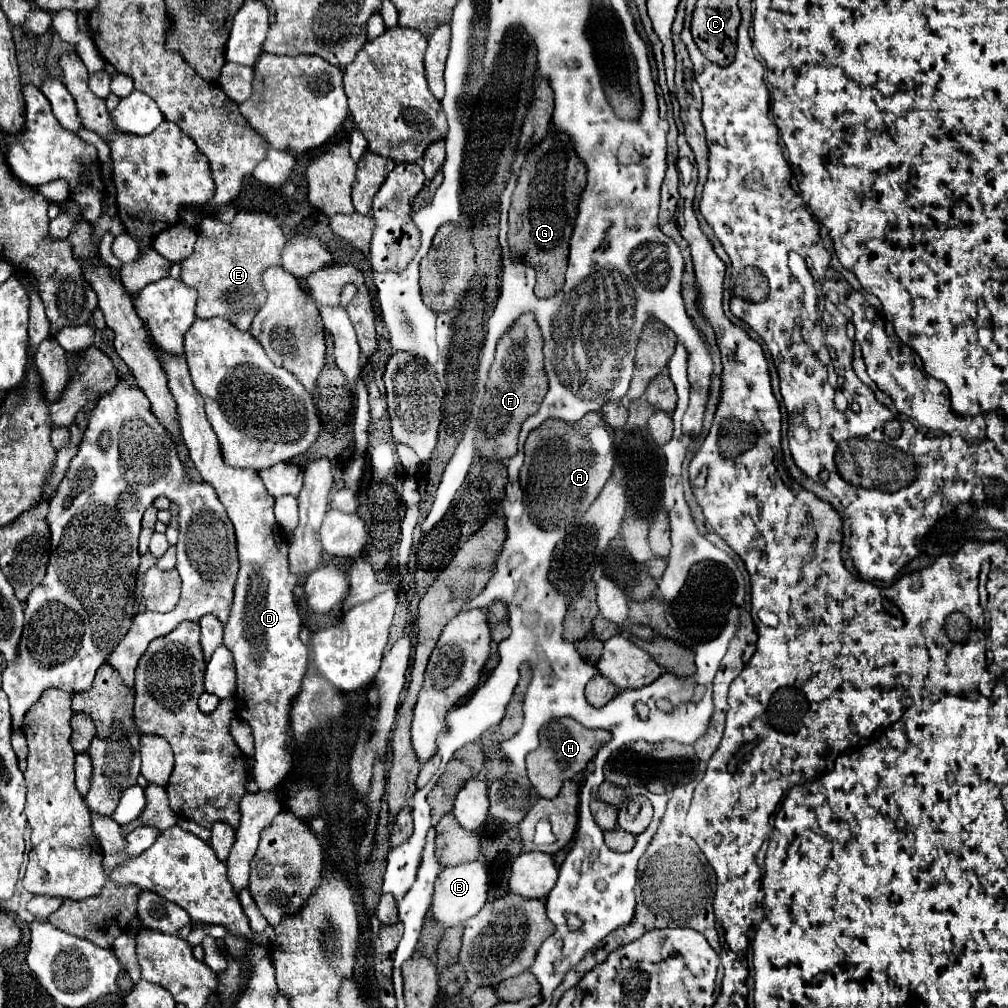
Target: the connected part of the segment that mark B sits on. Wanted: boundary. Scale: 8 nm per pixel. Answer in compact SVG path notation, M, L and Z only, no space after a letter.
M484 857L476 861L466 861L454 867L444 867L434 885L434 895L430 903L432 917L444 927L462 925L484 907L488 899L488 891L490 891L490 873L488 873L488 865Z

